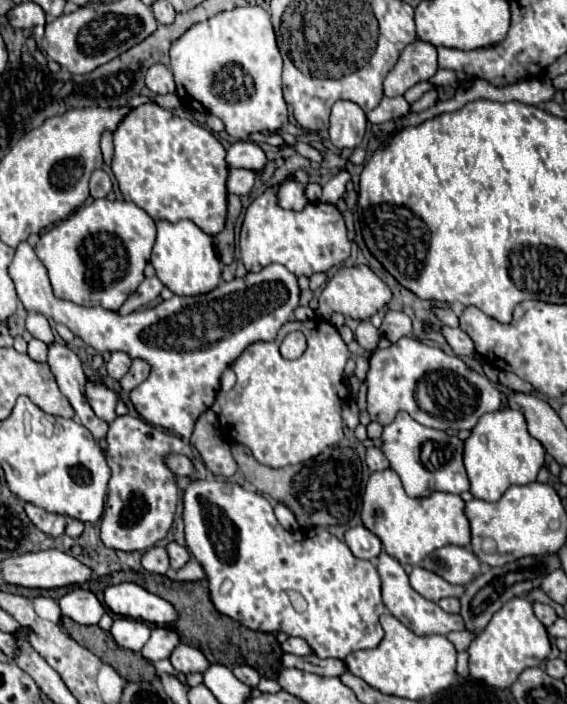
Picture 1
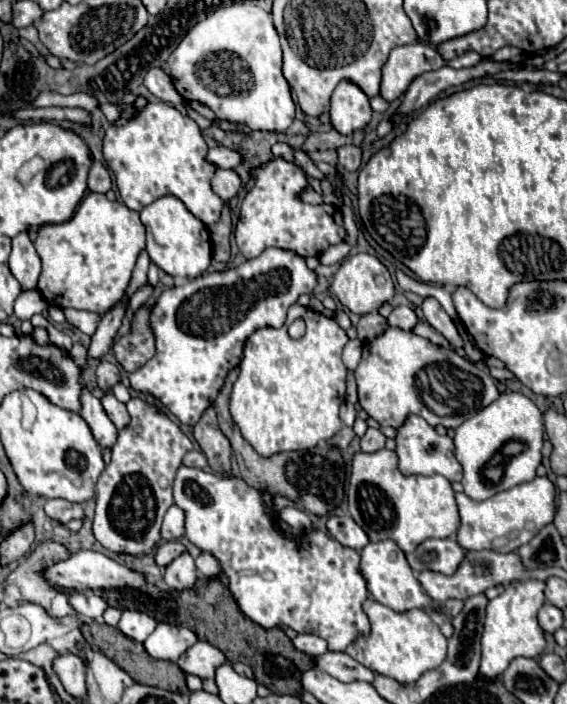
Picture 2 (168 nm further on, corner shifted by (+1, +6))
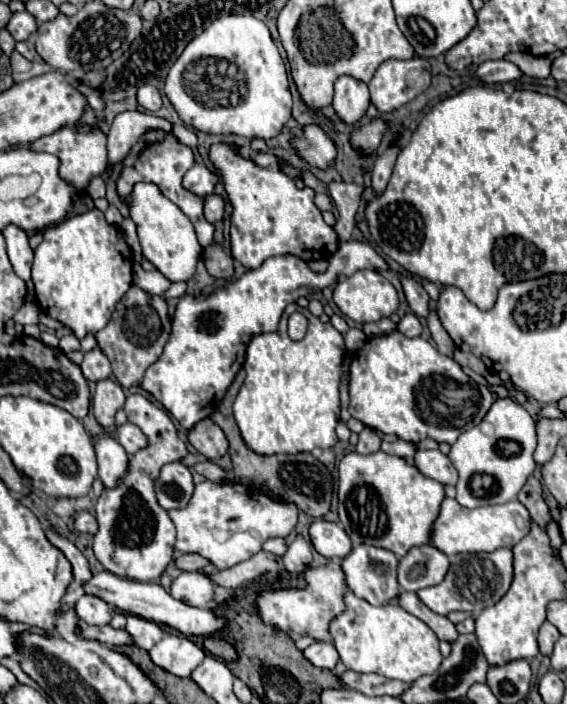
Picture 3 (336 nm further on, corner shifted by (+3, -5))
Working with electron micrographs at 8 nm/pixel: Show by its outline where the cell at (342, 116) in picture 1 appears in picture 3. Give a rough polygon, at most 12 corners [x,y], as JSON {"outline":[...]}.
{"outline":[[346,75],[334,83],[332,107],[344,123],[366,115],[366,83]]}

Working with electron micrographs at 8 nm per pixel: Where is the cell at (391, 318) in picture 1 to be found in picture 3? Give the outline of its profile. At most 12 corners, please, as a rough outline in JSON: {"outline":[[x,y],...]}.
{"outline":[[412,313],[400,319],[398,331],[406,337],[422,333],[420,319]]}

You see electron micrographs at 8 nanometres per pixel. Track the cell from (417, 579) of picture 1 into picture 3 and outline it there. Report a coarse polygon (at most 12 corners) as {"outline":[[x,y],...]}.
{"outline":[[512,549],[460,553],[440,585],[418,591],[434,613],[472,611],[508,591]]}

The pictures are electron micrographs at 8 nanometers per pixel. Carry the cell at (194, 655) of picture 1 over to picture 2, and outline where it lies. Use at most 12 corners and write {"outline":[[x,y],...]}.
{"outline":[[196,642],[176,662],[186,674],[214,680],[226,656]]}

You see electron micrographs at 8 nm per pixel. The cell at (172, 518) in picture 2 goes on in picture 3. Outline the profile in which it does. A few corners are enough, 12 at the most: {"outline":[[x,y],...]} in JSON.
{"outline":[[202,481],[170,511],[174,549],[218,569],[288,537],[294,503]]}

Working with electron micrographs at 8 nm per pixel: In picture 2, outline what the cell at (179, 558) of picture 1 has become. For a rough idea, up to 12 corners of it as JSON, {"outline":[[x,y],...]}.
{"outline":[[184,552],[166,566],[164,582],[176,592],[198,580],[194,558]]}

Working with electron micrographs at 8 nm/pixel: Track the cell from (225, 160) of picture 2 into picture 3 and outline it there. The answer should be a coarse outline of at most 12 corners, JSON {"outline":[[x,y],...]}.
{"outline":[[194,165],[184,175],[184,187],[206,197],[214,191],[218,175],[206,165]]}

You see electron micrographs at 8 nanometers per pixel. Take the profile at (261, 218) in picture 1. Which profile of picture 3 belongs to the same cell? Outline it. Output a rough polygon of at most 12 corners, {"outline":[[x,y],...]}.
{"outline":[[210,147],[232,203],[232,257],[326,259],[338,235],[310,187]]}

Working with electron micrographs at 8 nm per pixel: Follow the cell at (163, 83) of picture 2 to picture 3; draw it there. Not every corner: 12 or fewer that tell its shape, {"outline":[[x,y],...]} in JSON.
{"outline":[[154,85],[138,91],[138,103],[154,113],[162,107],[162,95]]}

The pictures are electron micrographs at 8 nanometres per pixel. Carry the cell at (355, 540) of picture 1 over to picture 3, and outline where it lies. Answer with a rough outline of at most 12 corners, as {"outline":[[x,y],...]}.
{"outline":[[324,519],[310,525],[314,549],[344,559],[352,541],[340,525]]}

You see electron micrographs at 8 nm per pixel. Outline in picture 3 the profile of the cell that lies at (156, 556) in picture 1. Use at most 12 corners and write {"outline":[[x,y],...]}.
{"outline":[[180,555],[174,559],[180,571],[202,571],[208,561],[200,555]]}

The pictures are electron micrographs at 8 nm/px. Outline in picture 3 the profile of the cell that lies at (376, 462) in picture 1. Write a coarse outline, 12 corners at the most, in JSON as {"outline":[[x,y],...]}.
{"outline":[[364,427],[356,453],[362,455],[380,451],[380,437]]}

